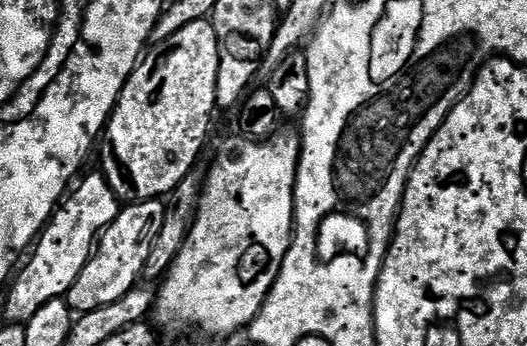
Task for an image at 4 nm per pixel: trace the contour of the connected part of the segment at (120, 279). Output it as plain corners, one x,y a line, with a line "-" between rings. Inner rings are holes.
142,199
130,202
118,210
115,221
99,236
92,257
83,265
83,273
71,285
67,296
68,307
73,313
84,313
111,305
138,286
141,270
149,263
153,242
165,227
165,207
161,199

